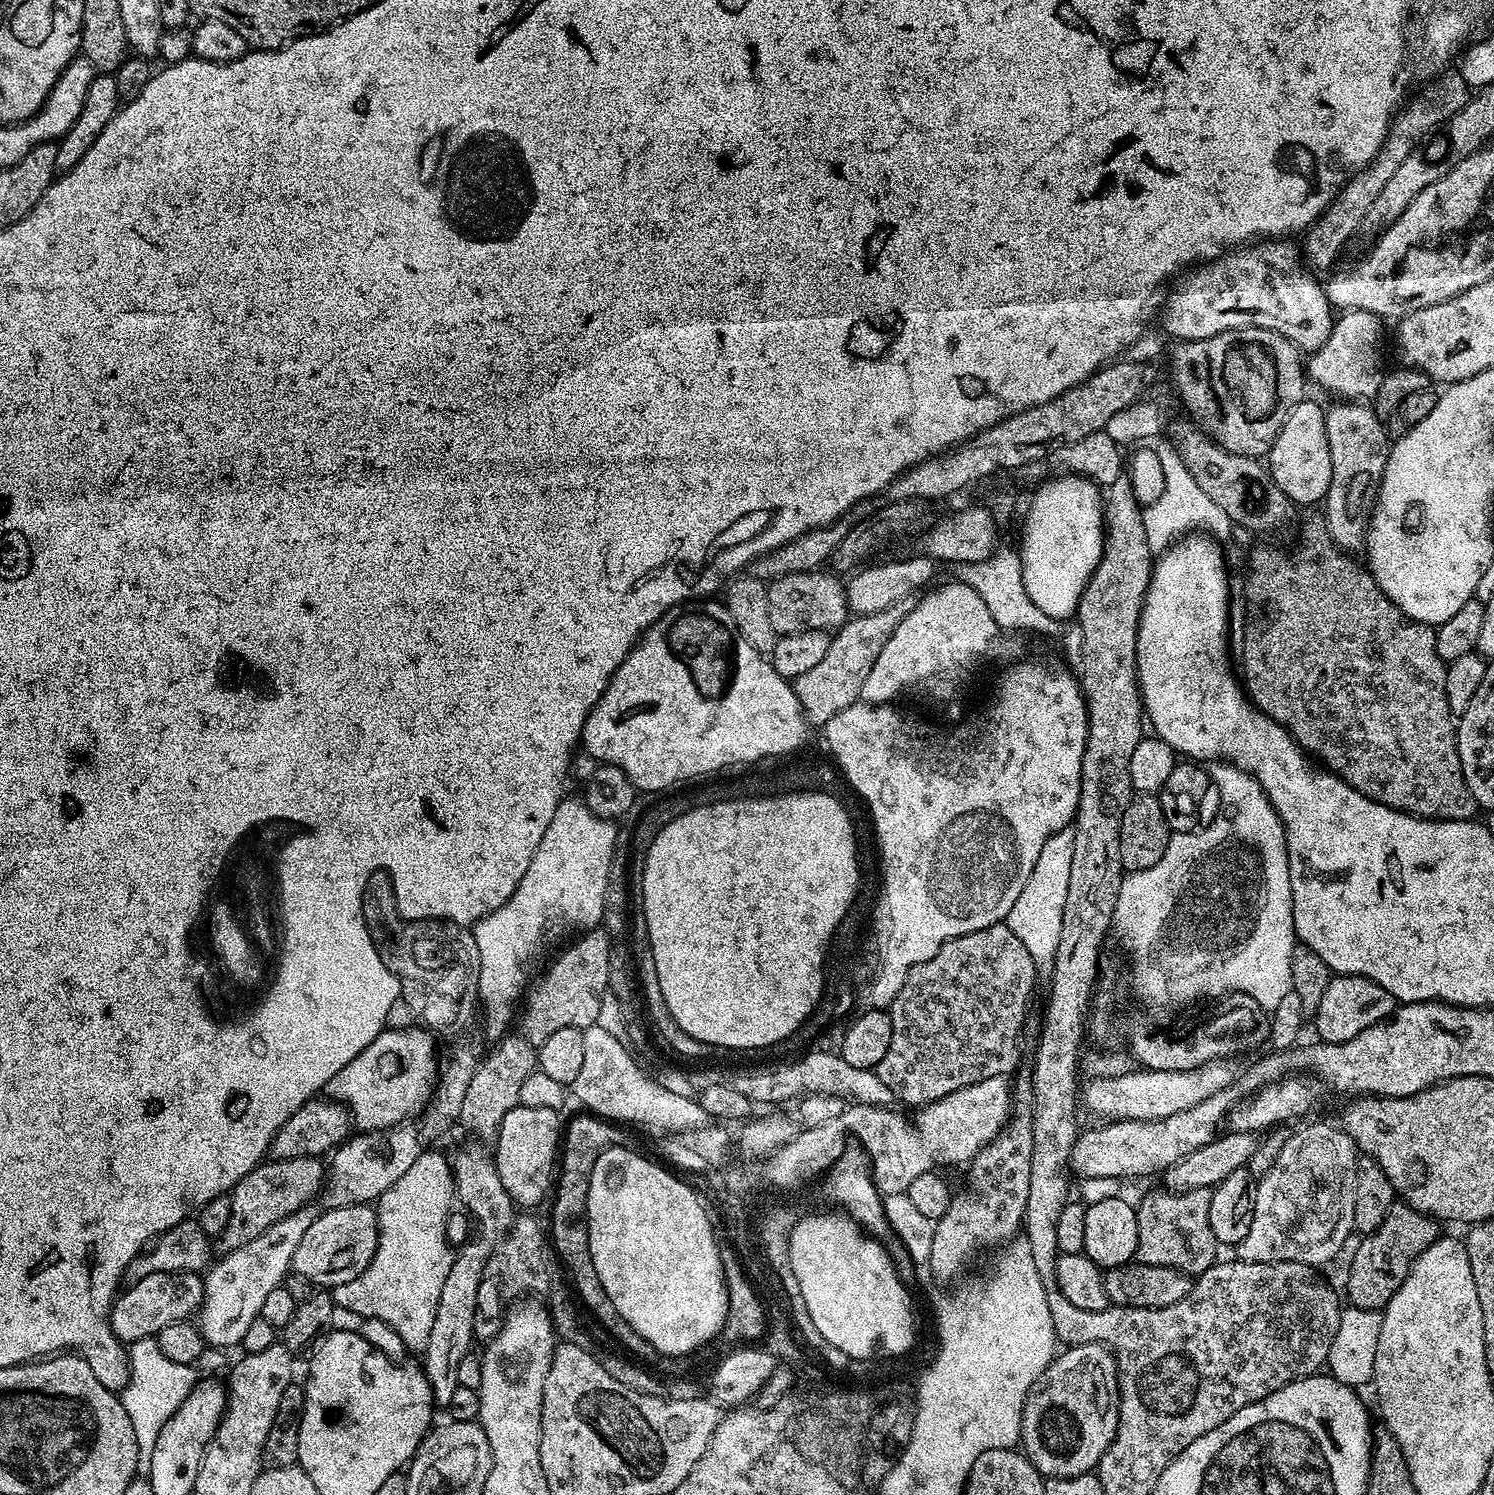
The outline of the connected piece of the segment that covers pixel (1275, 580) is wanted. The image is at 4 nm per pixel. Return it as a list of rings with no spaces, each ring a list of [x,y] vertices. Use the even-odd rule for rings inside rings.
[[[1312,516],[1300,532],[1300,541],[1293,552],[1283,552],[1280,548],[1271,548],[1264,544],[1248,556],[1248,577],[1244,580],[1244,596],[1248,599],[1249,620],[1244,624],[1244,645],[1240,648],[1240,660],[1244,663],[1242,687],[1253,704],[1271,720],[1277,720],[1292,736],[1293,740],[1311,754],[1329,772],[1336,773],[1351,788],[1366,794],[1374,802],[1390,806],[1399,812],[1408,812],[1411,816],[1421,816],[1424,820],[1471,820],[1478,812],[1476,800],[1466,786],[1462,774],[1462,762],[1458,758],[1456,725],[1450,702],[1446,702],[1445,661],[1440,659],[1436,649],[1436,628],[1417,620],[1409,620],[1404,611],[1376,585],[1372,573],[1355,564],[1353,557],[1332,541],[1323,519]]]

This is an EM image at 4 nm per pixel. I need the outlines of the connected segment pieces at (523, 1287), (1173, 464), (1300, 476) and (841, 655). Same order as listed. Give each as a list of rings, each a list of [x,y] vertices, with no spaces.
[[[520,1214],[515,1217],[512,1228],[503,1236],[482,1270],[478,1284],[478,1302],[474,1314],[473,1337],[477,1341],[487,1342],[500,1333],[504,1317],[513,1302],[519,1301],[527,1292],[547,1293],[554,1277],[554,1249],[547,1231],[540,1229],[541,1221],[532,1214]]]
[[[1164,442],[1164,445],[1156,448],[1156,453],[1162,462],[1162,470],[1166,473],[1166,490],[1162,490],[1158,499],[1143,509],[1146,542],[1150,550],[1159,554],[1171,544],[1175,544],[1181,536],[1197,530],[1204,534],[1215,534],[1217,537],[1226,535],[1228,528],[1230,529],[1227,514],[1203,492],[1198,482],[1194,482],[1194,474],[1186,470],[1186,462],[1182,462],[1180,452],[1172,447],[1171,443]]]
[[[1311,398],[1301,400],[1286,422],[1282,422],[1282,430],[1278,430],[1278,438],[1274,438],[1266,457],[1266,467],[1272,481],[1297,506],[1319,505],[1330,486],[1330,442],[1326,442],[1325,414],[1325,407]]]
[[[910,595],[894,602],[894,606],[886,606],[886,610],[878,610],[878,614],[873,616],[853,615],[847,625],[838,632],[842,639],[852,641],[840,648],[836,638],[831,639],[825,657],[813,669],[806,670],[793,681],[796,697],[803,706],[804,719],[809,725],[821,727],[838,710],[860,700],[862,682],[866,682],[870,670],[874,670],[874,661],[878,659],[878,654],[882,654],[882,646],[890,642],[890,634],[894,634],[894,630],[898,630],[898,622],[902,622],[902,618],[906,618],[906,614],[914,610],[916,601],[917,597]]]

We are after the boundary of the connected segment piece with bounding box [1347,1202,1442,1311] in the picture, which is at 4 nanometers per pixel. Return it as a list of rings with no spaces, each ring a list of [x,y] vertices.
[[[1403,1202],[1393,1203],[1392,1209],[1386,1214],[1382,1226],[1378,1230],[1367,1233],[1364,1240],[1356,1248],[1356,1253],[1352,1256],[1352,1261],[1348,1264],[1348,1300],[1347,1303],[1353,1308],[1361,1308],[1363,1311],[1382,1310],[1394,1298],[1394,1294],[1406,1282],[1408,1269],[1412,1263],[1425,1252],[1435,1240],[1439,1240],[1442,1235],[1441,1225],[1433,1217],[1414,1210],[1409,1204]]]

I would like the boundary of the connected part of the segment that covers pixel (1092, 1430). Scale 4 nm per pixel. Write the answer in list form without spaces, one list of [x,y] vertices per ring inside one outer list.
[[[1074,1344],[1065,1347],[1049,1364],[1048,1369],[1039,1376],[1036,1384],[1028,1391],[1028,1397],[1024,1403],[1024,1413],[1022,1414],[1022,1426],[1020,1427],[1020,1438],[1022,1441],[1022,1451],[1028,1457],[1035,1468],[1040,1471],[1040,1475],[1045,1478],[1057,1476],[1058,1478],[1070,1478],[1071,1476],[1081,1476],[1083,1472],[1092,1472],[1099,1465],[1102,1454],[1110,1446],[1110,1442],[1116,1436],[1118,1422],[1120,1421],[1120,1375],[1116,1373],[1116,1356],[1112,1349],[1103,1344]]]

